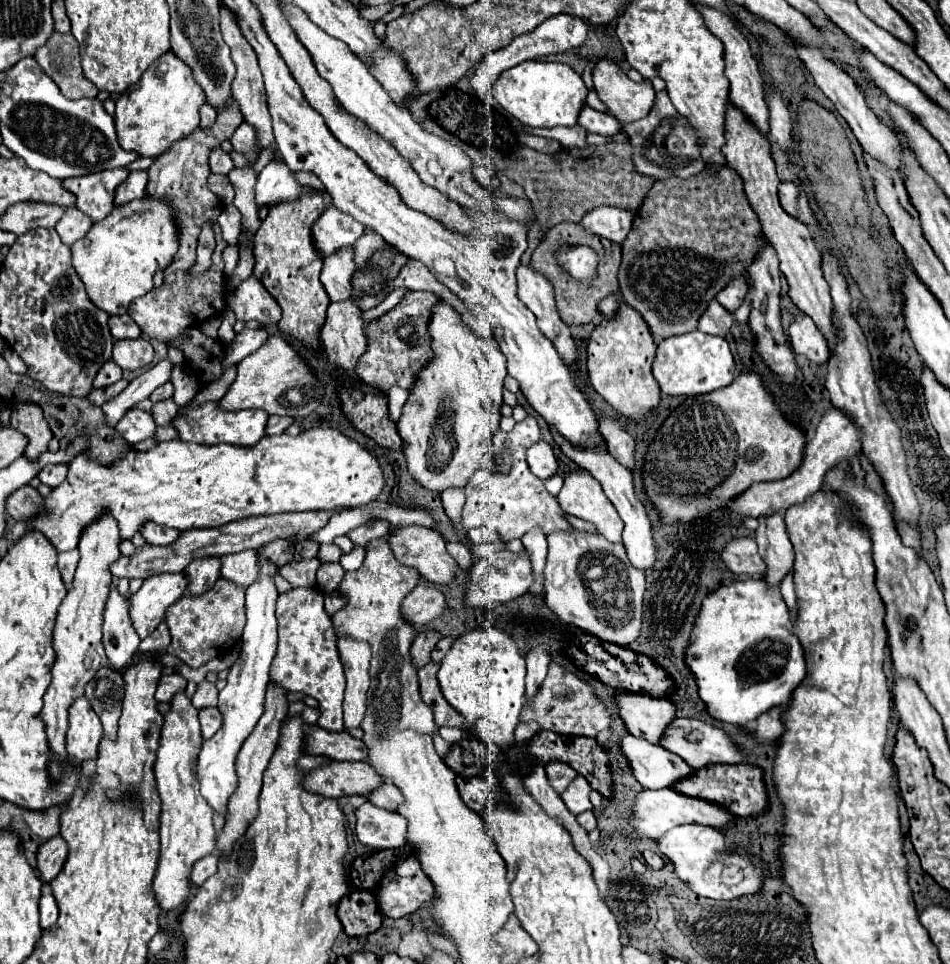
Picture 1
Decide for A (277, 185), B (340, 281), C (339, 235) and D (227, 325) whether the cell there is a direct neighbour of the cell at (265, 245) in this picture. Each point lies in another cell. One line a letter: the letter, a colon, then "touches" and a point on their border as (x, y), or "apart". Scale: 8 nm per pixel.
A: touches (293, 200)
B: touches (323, 284)
C: touches (312, 237)
D: apart

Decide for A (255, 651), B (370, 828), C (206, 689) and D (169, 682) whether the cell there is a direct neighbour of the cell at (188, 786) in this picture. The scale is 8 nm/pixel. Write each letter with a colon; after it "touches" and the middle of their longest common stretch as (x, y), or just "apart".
A: touches (198, 780)
B: apart
C: touches (193, 704)
D: touches (175, 695)

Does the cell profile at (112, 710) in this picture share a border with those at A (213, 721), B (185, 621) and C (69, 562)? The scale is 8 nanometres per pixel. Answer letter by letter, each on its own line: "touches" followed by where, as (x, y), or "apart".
A: apart
B: apart
C: apart

